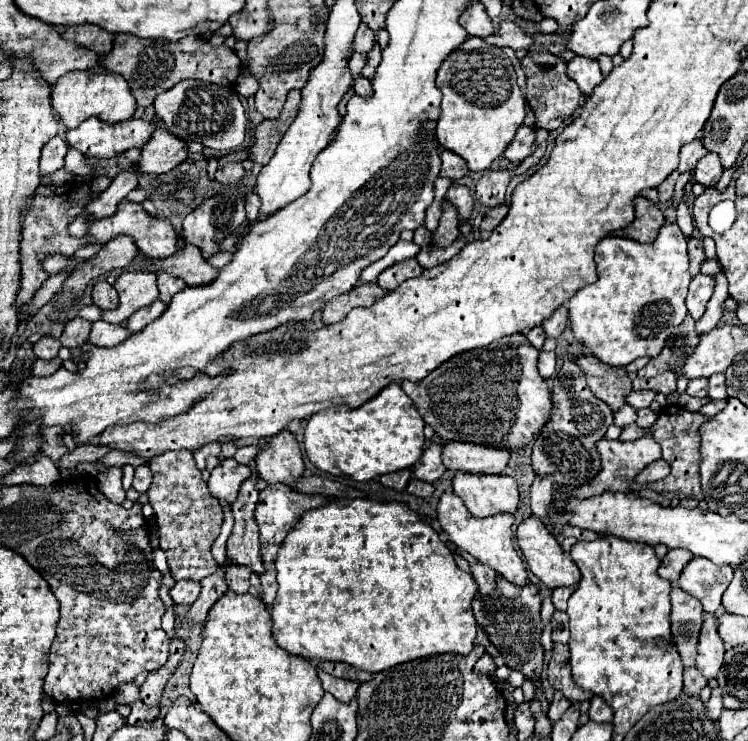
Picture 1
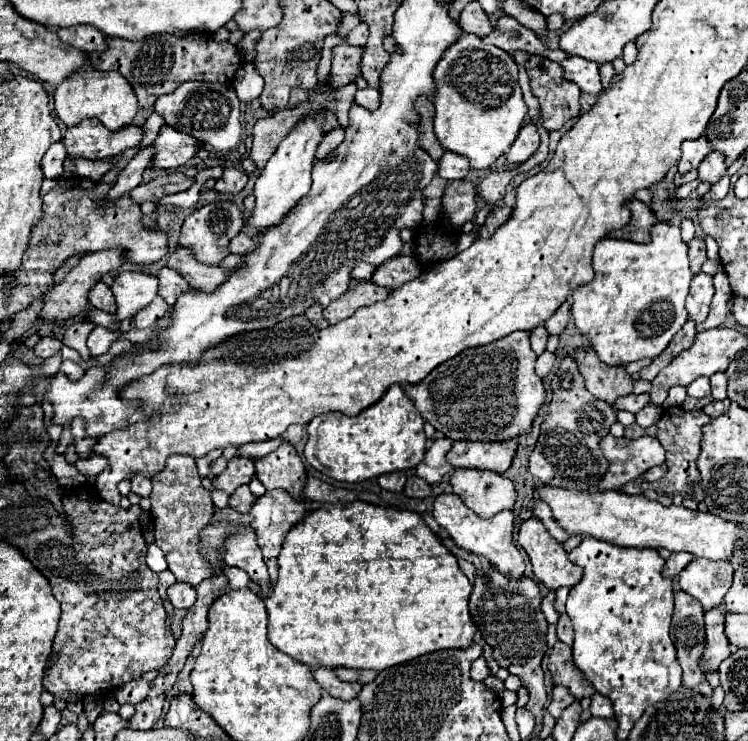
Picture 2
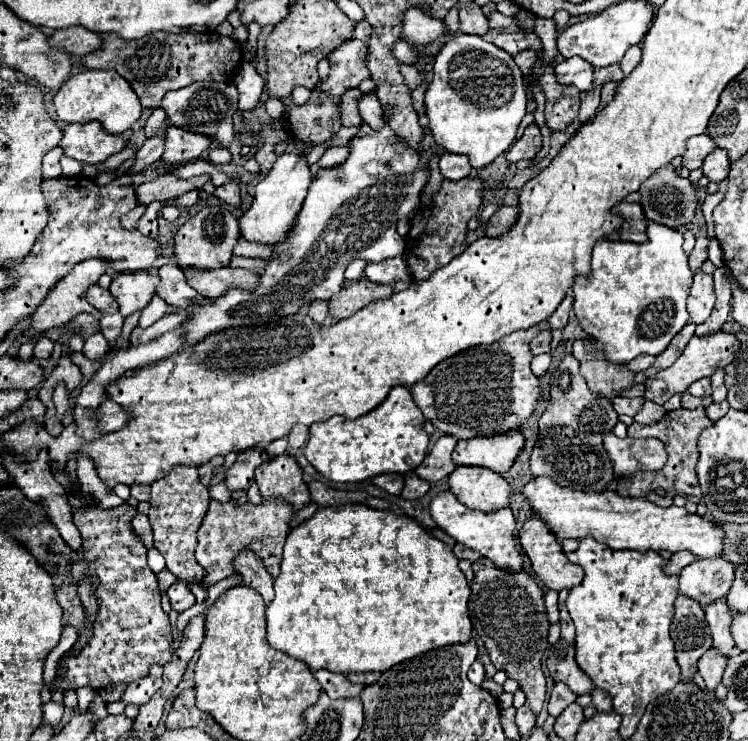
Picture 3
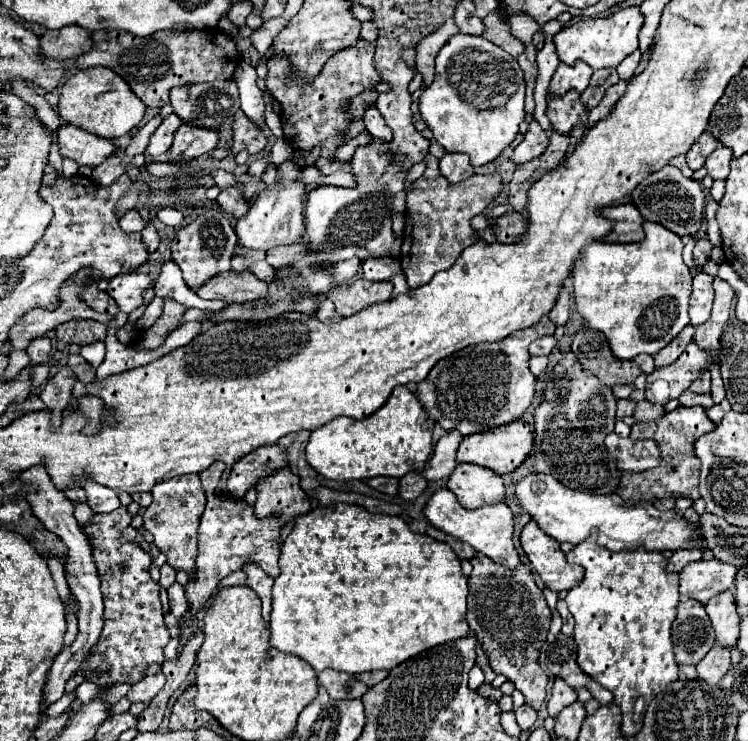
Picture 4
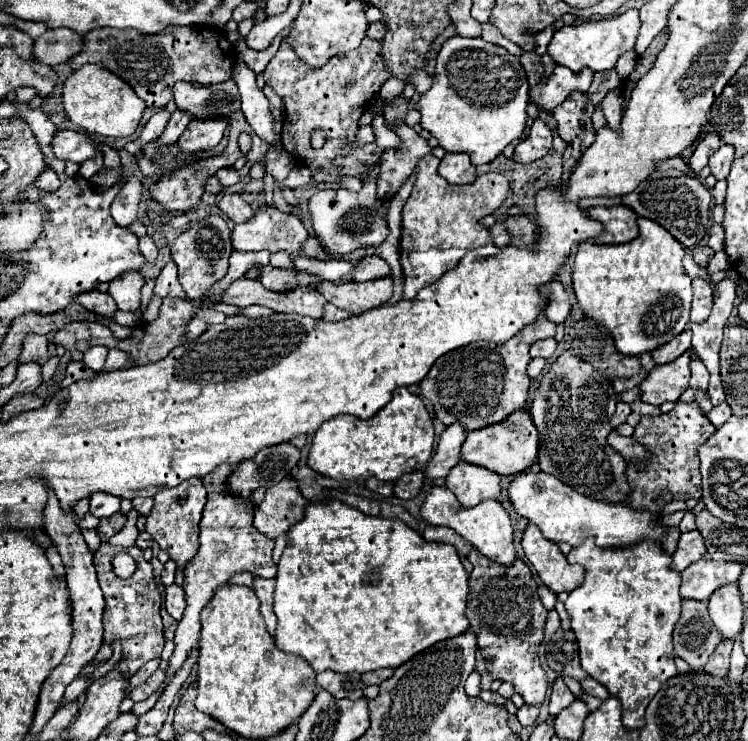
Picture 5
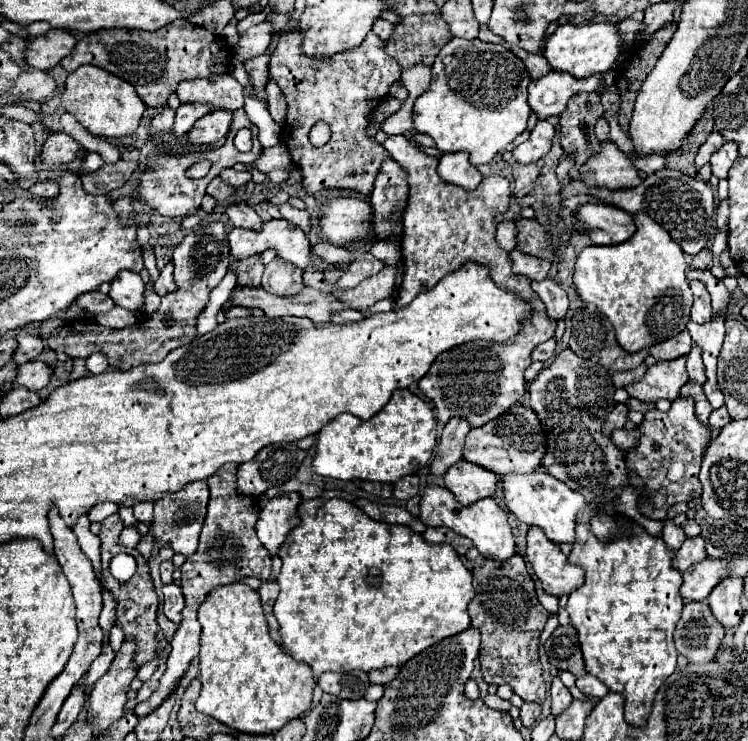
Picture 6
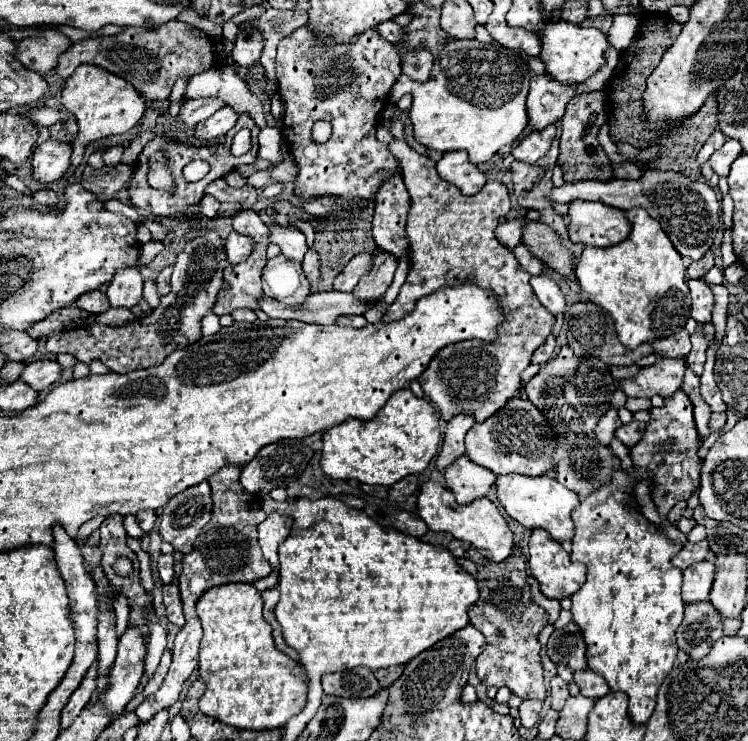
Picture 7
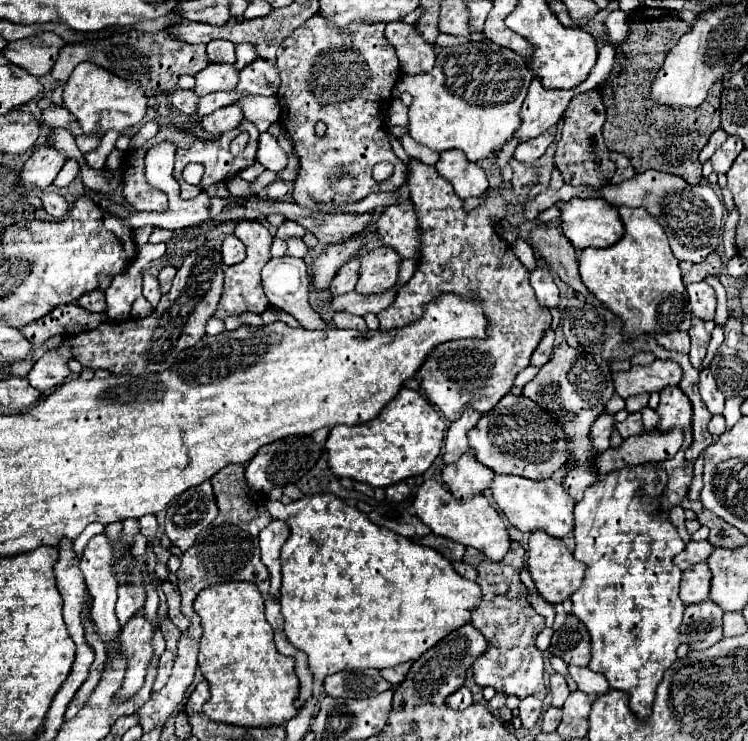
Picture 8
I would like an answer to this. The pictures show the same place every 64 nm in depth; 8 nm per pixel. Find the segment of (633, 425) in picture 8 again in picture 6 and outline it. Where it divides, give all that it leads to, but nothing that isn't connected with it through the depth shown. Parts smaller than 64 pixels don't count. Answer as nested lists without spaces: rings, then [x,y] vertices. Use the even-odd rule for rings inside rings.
[[[634,428],[632,432],[626,432],[626,430],[616,430],[616,432],[612,432],[612,436],[610,436],[612,444],[616,444],[622,452],[630,452],[632,448],[636,448],[638,438],[640,438],[638,428]]]

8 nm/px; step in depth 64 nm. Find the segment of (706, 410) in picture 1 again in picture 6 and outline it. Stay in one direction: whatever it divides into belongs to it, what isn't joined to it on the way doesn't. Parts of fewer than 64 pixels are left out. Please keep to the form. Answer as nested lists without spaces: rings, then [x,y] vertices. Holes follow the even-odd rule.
[[[722,406],[722,408],[716,408],[716,410],[712,410],[712,414],[710,414],[710,420],[708,420],[708,424],[712,426],[712,428],[722,428],[724,424],[728,424],[730,422],[730,416],[728,416],[728,410]]]

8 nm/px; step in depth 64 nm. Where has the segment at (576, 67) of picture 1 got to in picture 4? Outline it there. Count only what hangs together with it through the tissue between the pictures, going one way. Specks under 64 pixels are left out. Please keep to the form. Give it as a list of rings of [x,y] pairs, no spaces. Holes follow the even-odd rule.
[[[578,60],[574,66],[560,62],[554,76],[552,76],[550,90],[556,92],[556,94],[564,94],[570,88],[576,88],[578,92],[584,92],[588,88],[590,76],[592,76],[592,68],[588,64],[584,64],[582,60]]]

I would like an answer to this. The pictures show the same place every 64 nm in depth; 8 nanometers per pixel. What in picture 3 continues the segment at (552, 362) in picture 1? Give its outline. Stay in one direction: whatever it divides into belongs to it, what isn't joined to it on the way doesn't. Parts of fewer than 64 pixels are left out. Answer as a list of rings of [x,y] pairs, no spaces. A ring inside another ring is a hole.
[[[550,352],[540,354],[540,356],[534,356],[534,360],[532,360],[532,372],[540,378],[540,376],[548,370],[550,362],[552,362],[552,354],[550,354]]]

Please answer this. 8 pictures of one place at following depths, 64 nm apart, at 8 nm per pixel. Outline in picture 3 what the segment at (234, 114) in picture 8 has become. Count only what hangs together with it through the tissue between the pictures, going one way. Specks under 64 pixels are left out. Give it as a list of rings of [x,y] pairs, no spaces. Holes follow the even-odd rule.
[[[168,126],[166,138],[164,138],[164,154],[162,154],[160,160],[166,166],[192,162],[192,160],[200,158],[200,154],[204,150],[208,150],[210,142],[212,140],[208,136],[192,134],[192,132],[184,132],[176,126]]]

